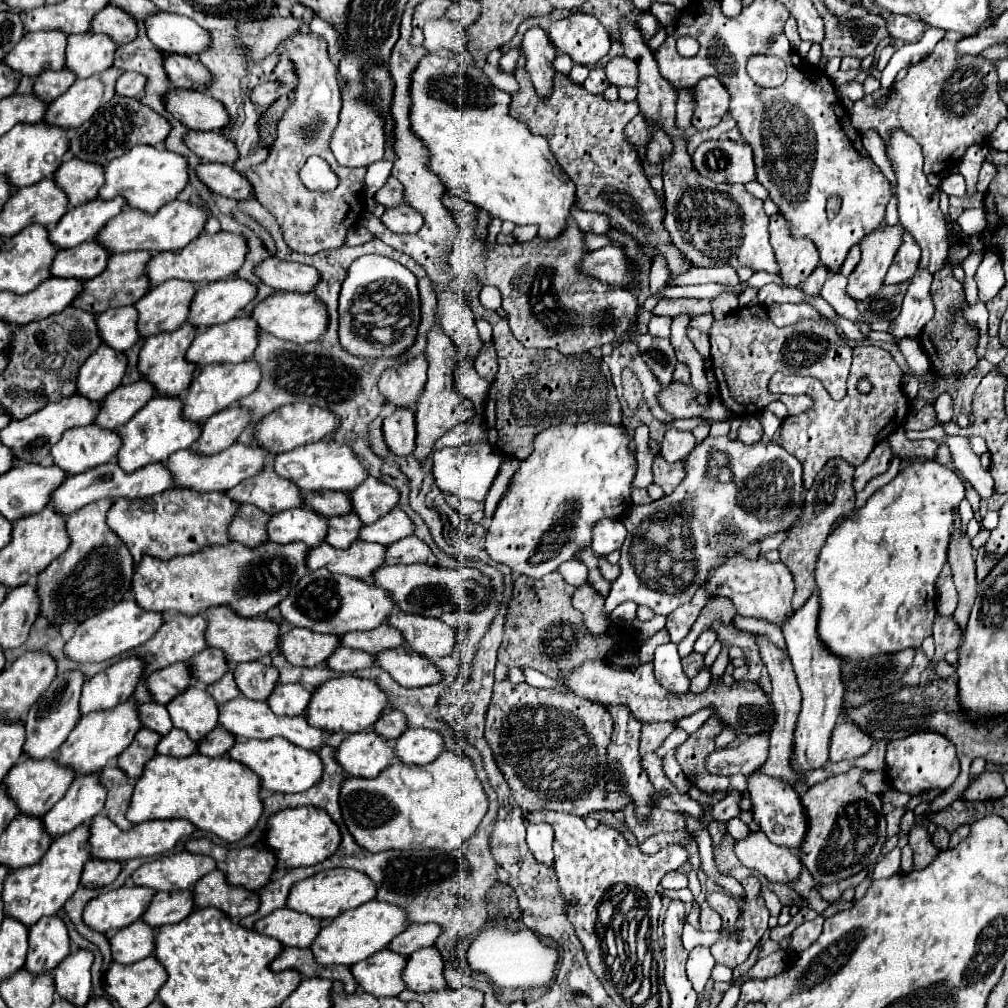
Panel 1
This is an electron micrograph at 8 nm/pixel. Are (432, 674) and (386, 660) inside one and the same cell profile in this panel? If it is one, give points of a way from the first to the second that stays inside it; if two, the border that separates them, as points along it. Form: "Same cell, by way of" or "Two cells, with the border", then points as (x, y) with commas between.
Same cell, by way of (419, 675)

